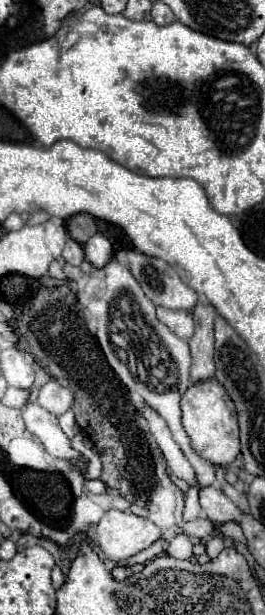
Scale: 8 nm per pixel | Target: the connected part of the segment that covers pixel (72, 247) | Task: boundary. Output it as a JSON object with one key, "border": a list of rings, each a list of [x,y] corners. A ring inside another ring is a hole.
{"border":[[[71,237],[67,239],[65,243],[65,249],[63,249],[63,259],[71,265],[81,265],[83,263],[83,249],[77,241],[73,241]]]}

